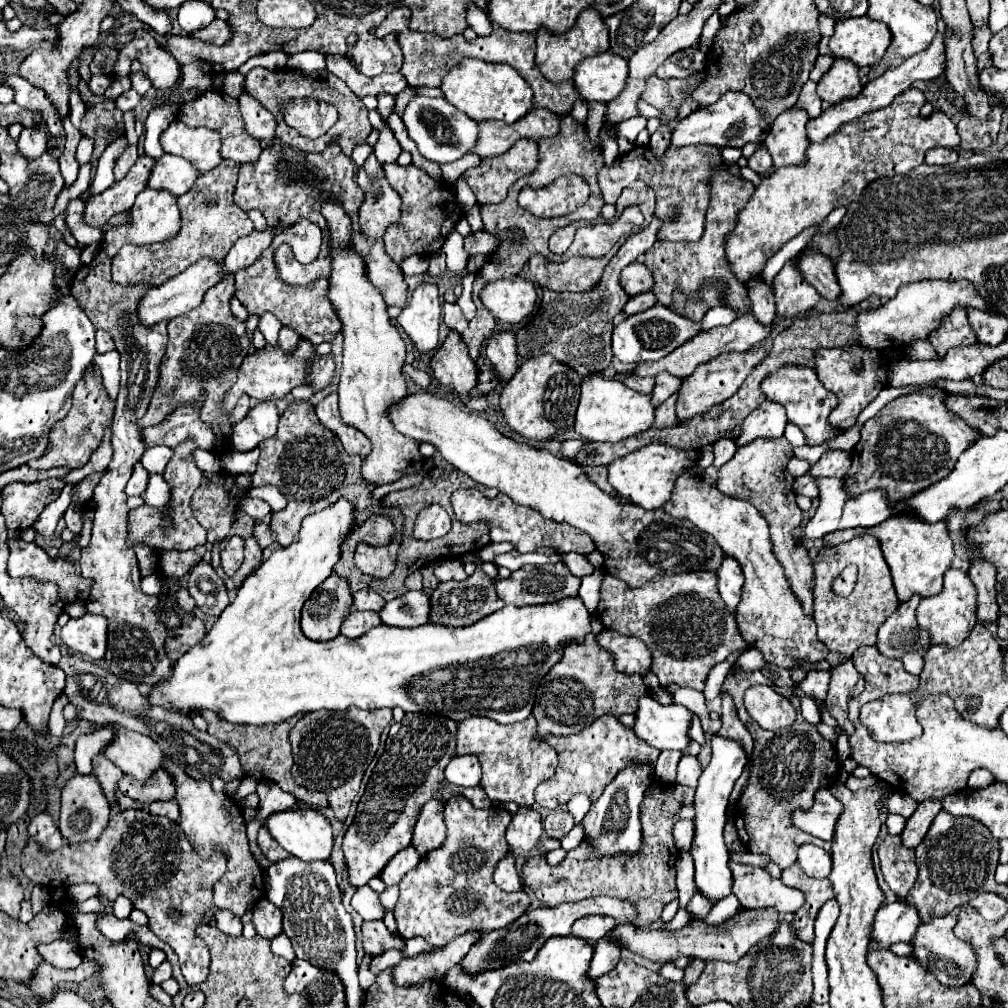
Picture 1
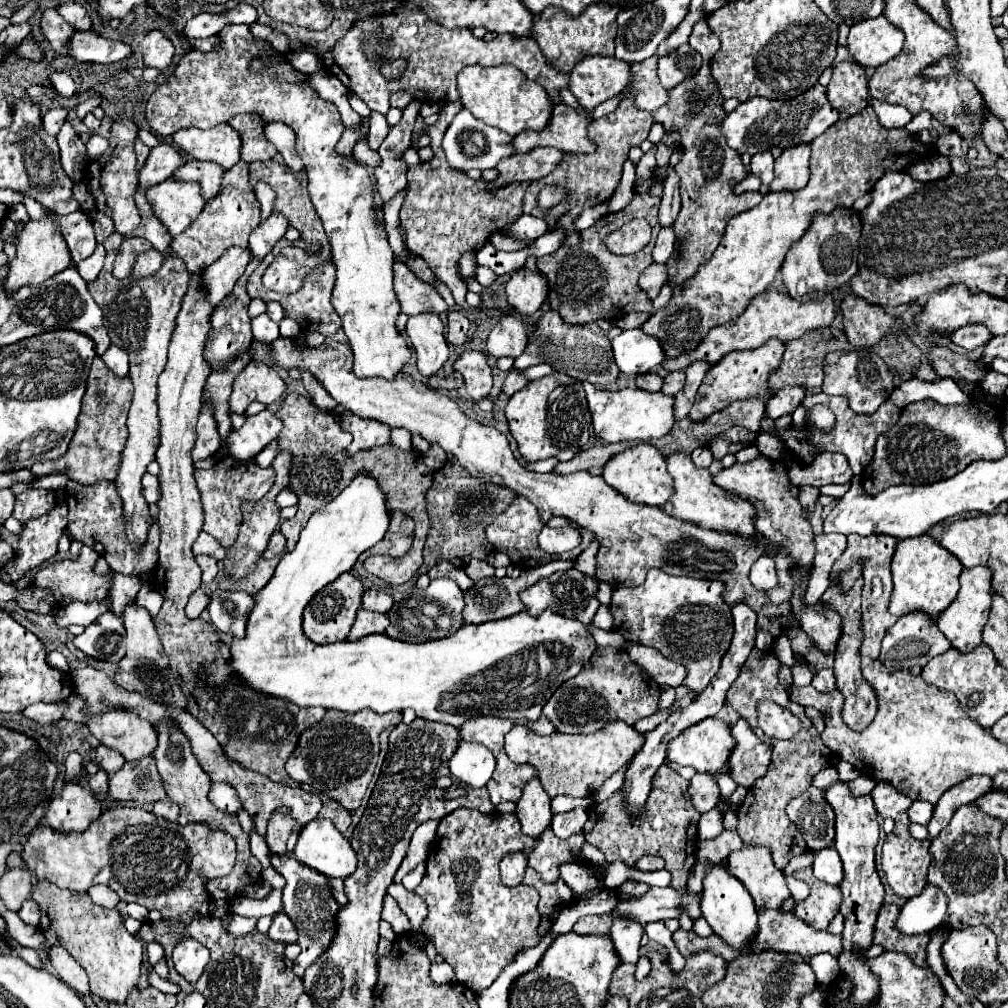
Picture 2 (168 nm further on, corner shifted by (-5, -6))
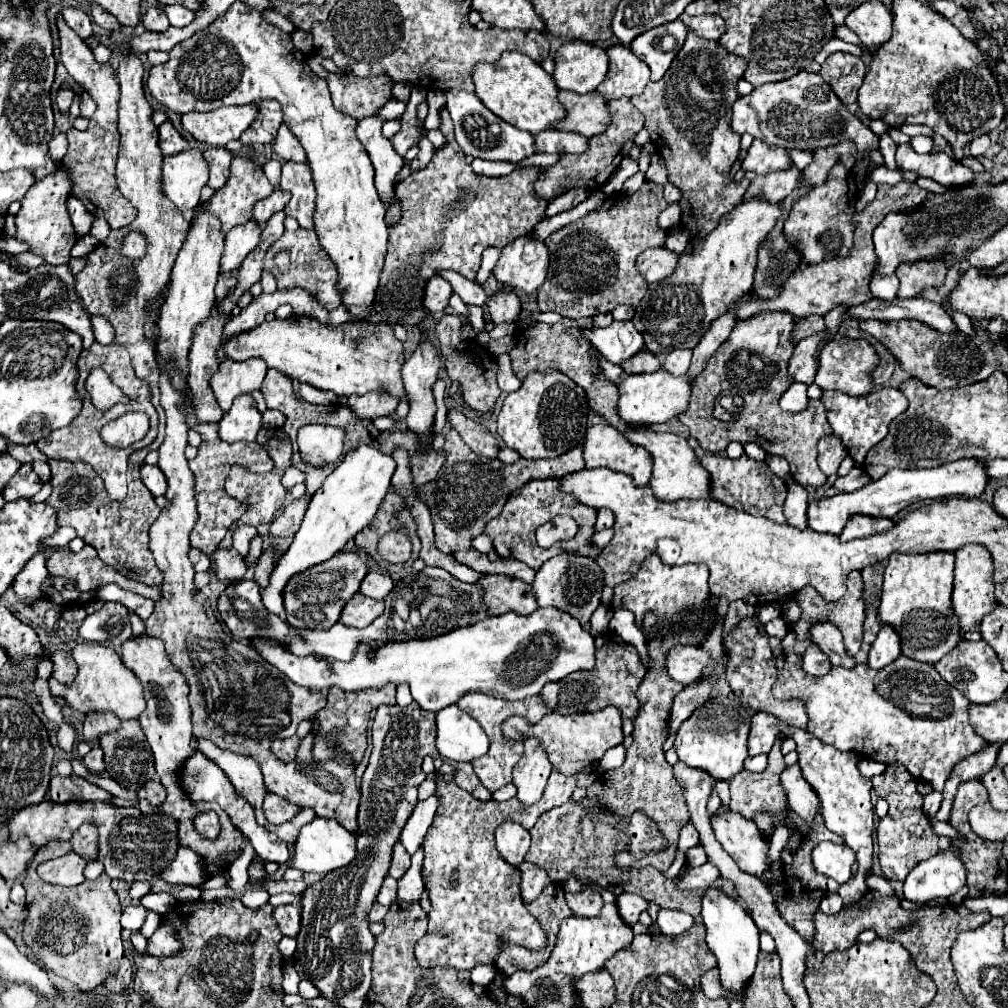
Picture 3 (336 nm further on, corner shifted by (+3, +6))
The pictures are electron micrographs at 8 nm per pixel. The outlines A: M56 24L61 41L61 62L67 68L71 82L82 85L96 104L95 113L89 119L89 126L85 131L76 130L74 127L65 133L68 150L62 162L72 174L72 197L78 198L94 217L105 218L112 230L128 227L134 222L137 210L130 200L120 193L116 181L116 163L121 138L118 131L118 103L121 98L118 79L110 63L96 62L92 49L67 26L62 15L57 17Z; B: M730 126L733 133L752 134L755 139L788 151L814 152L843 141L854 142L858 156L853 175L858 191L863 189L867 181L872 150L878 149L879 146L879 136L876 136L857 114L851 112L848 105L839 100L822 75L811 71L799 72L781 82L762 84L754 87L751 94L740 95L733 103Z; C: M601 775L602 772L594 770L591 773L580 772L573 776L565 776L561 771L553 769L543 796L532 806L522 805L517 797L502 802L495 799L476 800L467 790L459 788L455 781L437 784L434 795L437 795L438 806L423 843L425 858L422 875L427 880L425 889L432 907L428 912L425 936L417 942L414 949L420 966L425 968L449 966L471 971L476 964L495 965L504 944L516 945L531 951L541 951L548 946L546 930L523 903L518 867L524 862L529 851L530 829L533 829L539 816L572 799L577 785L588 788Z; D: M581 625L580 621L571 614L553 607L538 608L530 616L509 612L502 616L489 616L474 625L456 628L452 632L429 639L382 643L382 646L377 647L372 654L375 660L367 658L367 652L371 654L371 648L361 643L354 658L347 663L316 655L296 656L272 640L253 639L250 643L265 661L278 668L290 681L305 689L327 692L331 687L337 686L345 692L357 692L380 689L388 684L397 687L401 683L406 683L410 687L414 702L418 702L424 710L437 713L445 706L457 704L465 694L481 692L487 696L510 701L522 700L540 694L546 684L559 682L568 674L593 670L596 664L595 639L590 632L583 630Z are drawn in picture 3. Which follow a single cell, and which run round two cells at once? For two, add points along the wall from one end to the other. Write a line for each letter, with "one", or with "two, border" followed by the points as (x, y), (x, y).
A: one
B: one
C: two, border (529, 829), (516, 821), (506, 820), (493, 832), (498, 853), (510, 865), (517, 867)
D: one

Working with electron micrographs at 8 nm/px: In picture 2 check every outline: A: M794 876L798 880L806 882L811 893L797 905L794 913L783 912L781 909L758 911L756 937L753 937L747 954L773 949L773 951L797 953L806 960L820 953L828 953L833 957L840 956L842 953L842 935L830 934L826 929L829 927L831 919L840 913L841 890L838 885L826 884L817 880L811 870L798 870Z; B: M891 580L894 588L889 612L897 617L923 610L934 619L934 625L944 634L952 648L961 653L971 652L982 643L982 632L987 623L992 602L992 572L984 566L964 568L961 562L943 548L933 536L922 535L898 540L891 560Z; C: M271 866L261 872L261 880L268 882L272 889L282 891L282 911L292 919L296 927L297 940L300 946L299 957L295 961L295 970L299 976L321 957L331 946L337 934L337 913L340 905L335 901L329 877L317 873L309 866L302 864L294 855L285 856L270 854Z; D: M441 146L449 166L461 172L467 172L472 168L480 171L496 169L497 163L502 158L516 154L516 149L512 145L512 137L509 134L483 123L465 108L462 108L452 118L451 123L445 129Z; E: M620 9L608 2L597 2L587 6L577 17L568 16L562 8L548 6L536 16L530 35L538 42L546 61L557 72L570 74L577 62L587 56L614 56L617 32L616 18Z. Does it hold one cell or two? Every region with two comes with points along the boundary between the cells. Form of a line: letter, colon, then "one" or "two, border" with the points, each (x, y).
A: two, border (794, 912), (815, 929), (825, 930)
B: two, border (964, 568), (957, 578), (959, 589), (956, 595), (933, 618)
C: two, border (270, 866), (283, 878), (284, 885), (282, 890)
D: one
E: one

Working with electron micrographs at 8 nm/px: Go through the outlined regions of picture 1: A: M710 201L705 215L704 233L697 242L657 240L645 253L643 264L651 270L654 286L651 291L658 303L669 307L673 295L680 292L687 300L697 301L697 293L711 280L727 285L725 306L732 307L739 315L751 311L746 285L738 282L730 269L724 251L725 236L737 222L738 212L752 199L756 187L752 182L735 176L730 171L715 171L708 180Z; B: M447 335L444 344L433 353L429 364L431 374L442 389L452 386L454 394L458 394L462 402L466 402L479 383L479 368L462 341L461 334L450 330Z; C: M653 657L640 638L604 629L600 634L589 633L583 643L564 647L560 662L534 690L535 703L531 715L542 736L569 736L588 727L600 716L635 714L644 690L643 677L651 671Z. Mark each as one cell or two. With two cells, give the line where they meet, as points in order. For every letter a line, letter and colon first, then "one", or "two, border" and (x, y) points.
A: one
B: one
C: two, border (596, 636), (596, 641), (613, 656), (614, 665), (620, 671), (637, 673), (642, 677)

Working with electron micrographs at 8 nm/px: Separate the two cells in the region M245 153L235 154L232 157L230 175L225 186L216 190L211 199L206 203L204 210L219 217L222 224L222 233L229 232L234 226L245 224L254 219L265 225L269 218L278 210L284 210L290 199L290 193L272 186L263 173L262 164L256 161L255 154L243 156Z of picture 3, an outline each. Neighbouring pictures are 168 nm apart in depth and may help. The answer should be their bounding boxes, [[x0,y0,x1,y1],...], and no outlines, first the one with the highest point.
[[204,153,274,233],[252,187,290,225]]

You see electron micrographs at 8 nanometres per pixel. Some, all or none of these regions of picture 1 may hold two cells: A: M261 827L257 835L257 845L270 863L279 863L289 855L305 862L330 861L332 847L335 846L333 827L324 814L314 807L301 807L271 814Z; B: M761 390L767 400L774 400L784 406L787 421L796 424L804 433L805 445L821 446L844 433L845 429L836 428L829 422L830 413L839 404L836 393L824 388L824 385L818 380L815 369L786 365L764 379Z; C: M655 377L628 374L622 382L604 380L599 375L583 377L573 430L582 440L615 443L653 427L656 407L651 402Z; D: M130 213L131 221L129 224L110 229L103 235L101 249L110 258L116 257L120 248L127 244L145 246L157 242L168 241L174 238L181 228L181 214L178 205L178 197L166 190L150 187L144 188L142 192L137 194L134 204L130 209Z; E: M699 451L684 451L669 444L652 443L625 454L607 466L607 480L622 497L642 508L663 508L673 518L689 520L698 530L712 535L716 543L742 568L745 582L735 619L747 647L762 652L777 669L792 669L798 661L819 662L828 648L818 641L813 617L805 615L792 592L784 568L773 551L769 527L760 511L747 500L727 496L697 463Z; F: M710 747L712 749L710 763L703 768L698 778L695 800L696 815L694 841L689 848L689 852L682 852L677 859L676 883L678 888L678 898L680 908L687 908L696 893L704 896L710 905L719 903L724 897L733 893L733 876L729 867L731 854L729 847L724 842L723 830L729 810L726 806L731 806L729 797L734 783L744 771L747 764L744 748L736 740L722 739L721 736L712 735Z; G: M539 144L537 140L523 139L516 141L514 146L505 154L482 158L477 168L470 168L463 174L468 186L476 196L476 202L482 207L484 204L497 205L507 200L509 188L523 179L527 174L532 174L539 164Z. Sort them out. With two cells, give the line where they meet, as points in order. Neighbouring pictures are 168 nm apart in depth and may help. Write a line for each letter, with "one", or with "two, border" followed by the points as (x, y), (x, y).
A: two, border (264, 823), (269, 834), (289, 854)
B: one
C: two, border (623, 382), (631, 389), (650, 394)
D: one
E: two, border (696, 463), (689, 464), (676, 477), (670, 494), (662, 505), (663, 507)
F: two, border (689, 852), (694, 865), (694, 885), (697, 892)
G: one

